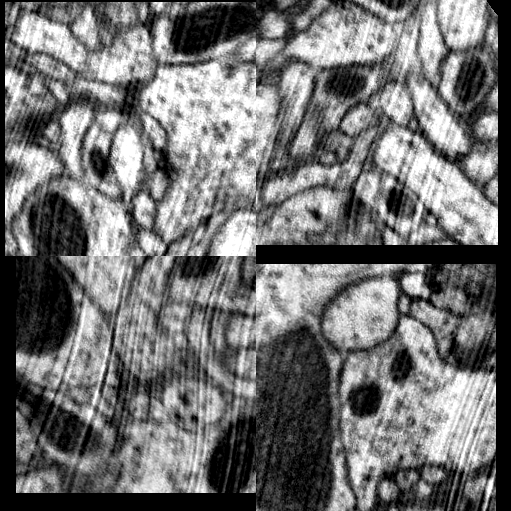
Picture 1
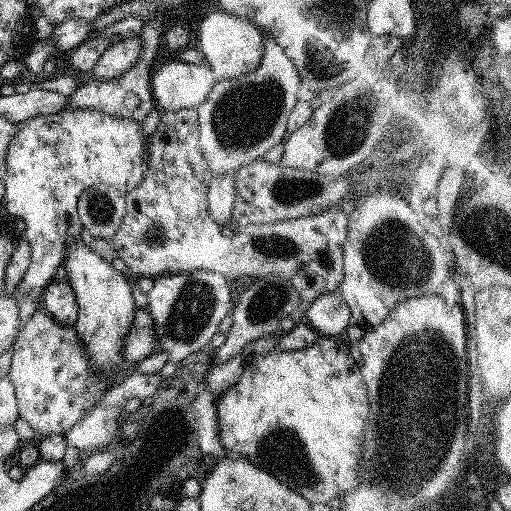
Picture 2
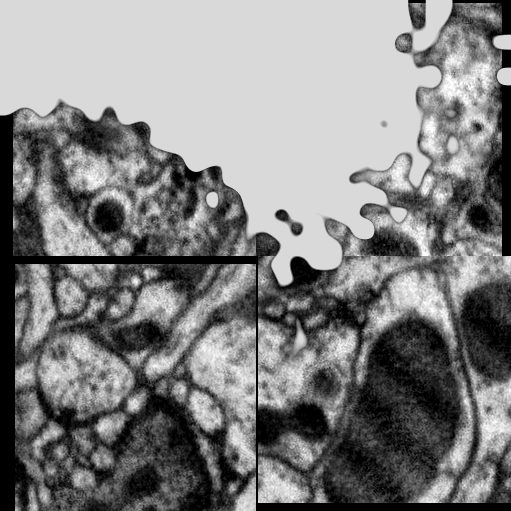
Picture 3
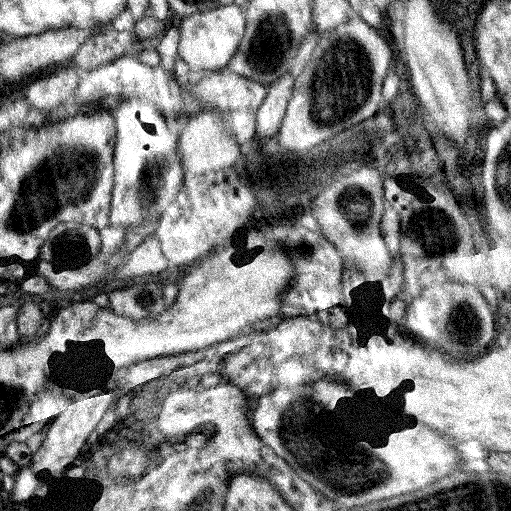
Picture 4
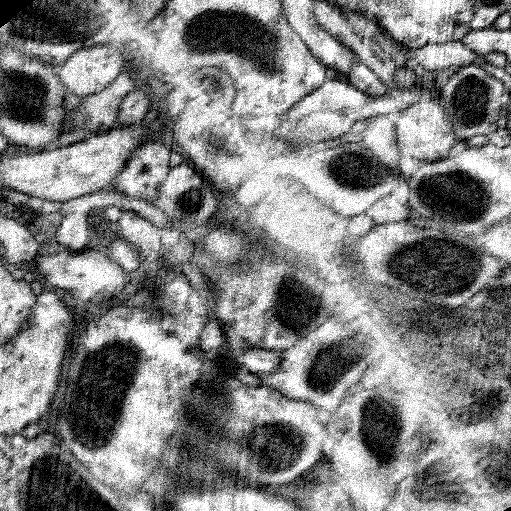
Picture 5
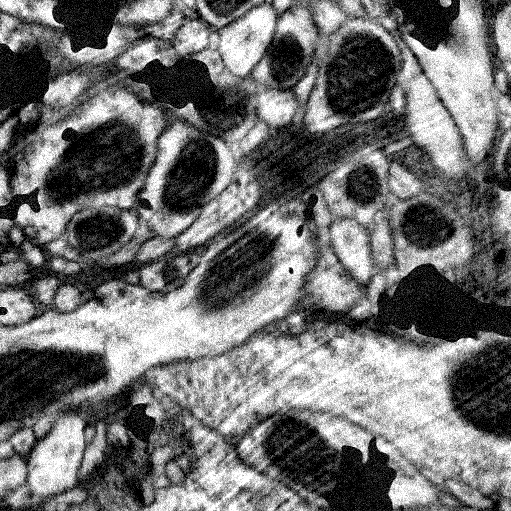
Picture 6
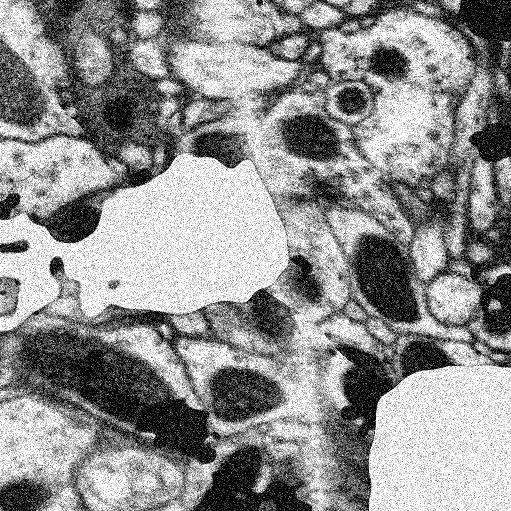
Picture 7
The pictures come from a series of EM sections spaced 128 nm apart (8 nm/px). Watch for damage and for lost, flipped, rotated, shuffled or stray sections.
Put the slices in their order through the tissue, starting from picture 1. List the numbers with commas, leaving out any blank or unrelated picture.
1, 3, 2, 7, 5, 4, 6

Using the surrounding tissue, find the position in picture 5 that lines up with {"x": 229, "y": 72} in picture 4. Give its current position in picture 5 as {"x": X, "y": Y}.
{"x": 404, "y": 170}

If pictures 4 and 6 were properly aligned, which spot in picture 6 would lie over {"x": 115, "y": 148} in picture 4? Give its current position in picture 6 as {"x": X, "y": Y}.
{"x": 154, "y": 137}

